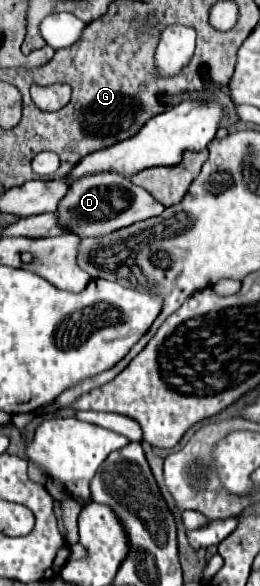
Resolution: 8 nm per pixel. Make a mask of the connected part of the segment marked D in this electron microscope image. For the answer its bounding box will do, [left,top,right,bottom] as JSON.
[58,171,166,237]

